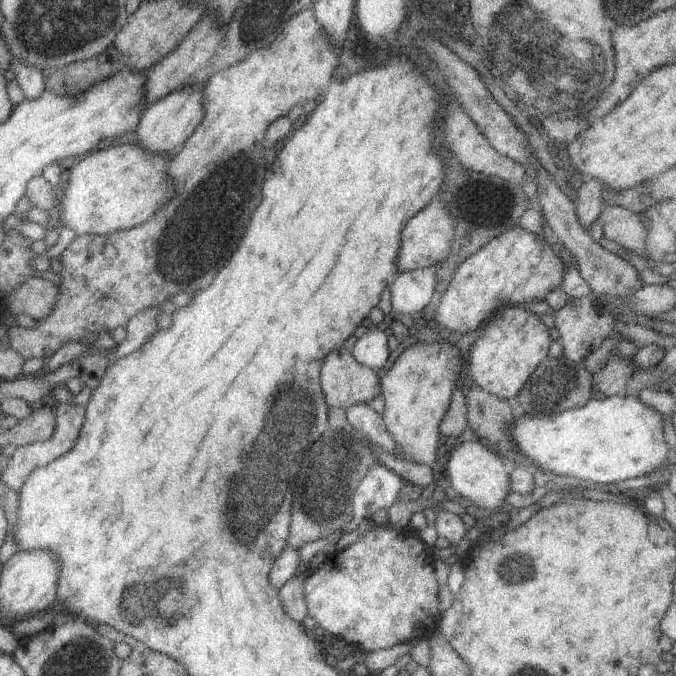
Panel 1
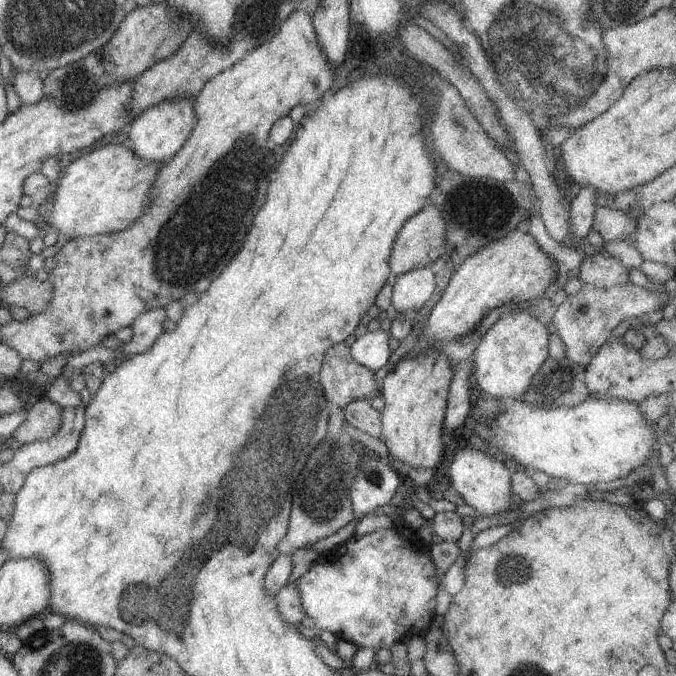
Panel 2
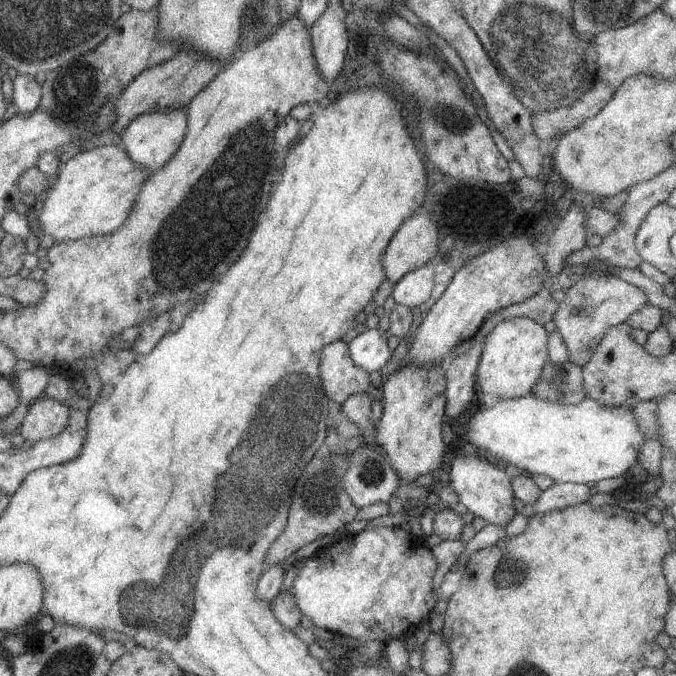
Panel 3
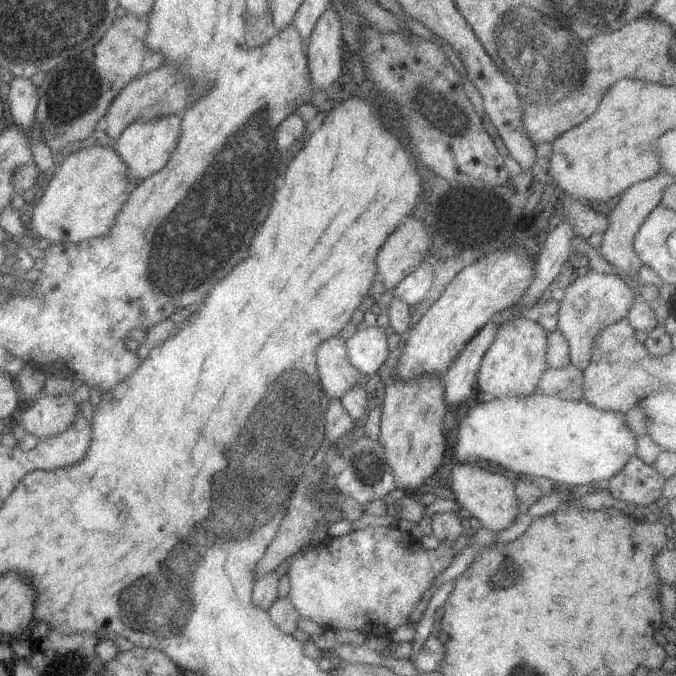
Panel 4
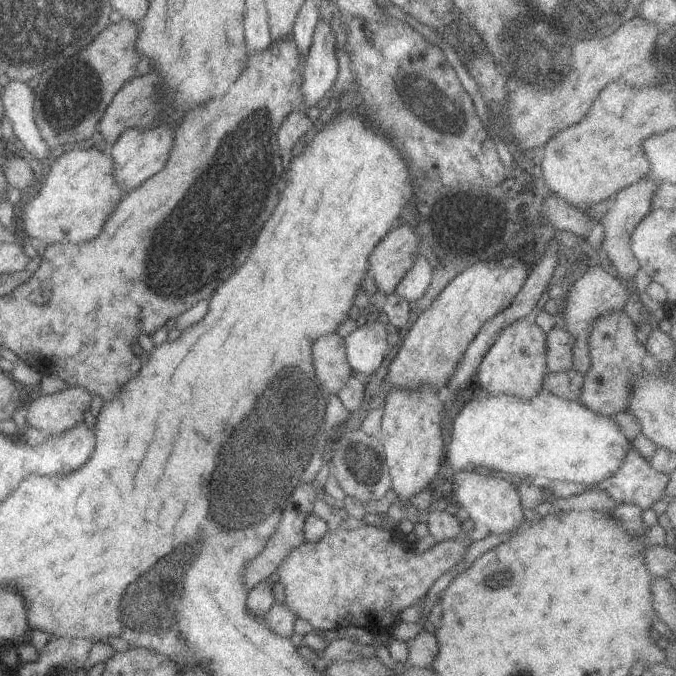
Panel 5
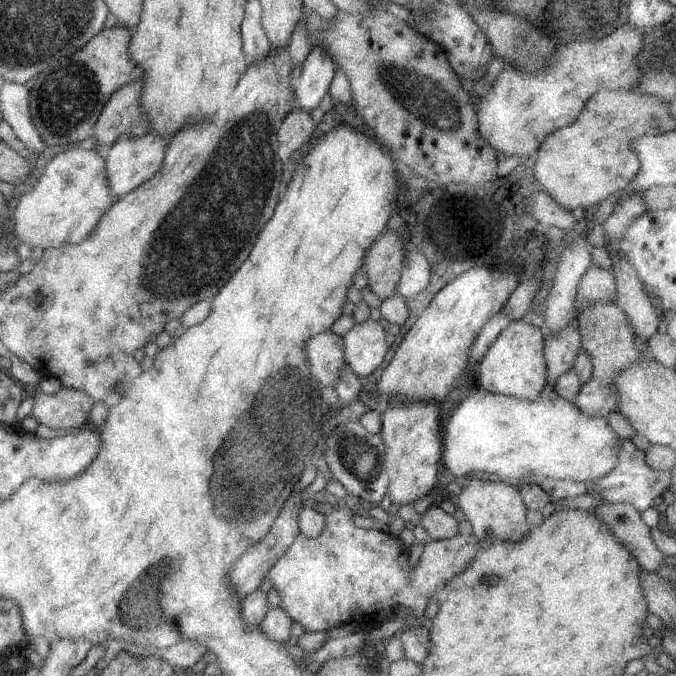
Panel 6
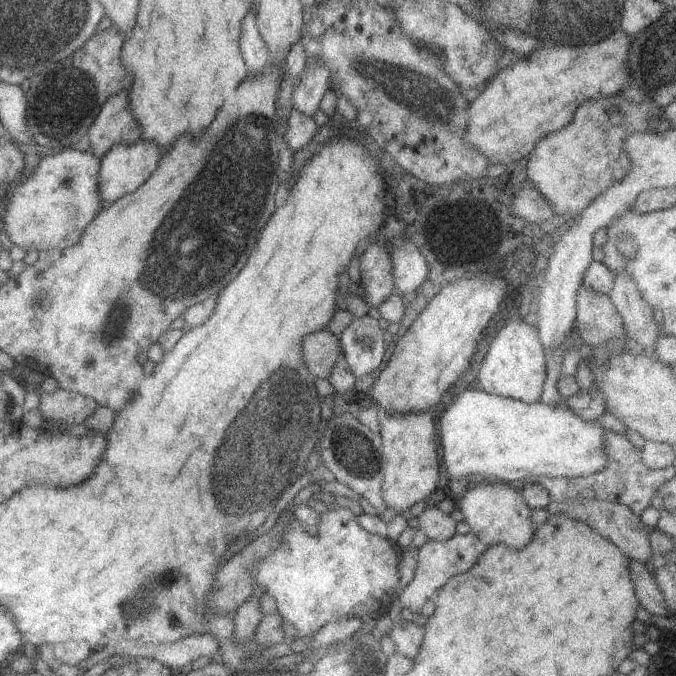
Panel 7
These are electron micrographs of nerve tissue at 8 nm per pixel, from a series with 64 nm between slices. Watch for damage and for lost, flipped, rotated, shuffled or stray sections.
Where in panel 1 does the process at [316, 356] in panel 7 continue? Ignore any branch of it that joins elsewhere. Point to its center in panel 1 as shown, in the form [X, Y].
[345, 383]

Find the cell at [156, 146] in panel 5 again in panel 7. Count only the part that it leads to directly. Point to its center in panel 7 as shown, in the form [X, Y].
[122, 172]

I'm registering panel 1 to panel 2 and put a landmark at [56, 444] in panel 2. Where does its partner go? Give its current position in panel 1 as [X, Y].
[56, 444]

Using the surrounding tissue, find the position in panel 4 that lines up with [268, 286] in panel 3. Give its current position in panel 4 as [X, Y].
[268, 286]

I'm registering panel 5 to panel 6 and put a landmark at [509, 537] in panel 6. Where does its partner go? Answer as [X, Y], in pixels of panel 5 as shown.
[509, 537]

